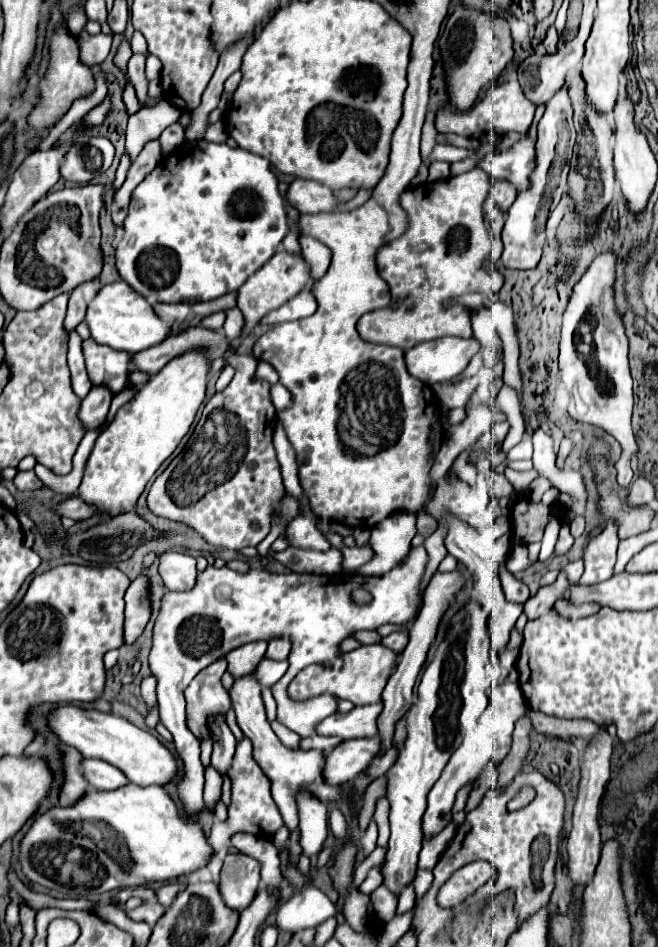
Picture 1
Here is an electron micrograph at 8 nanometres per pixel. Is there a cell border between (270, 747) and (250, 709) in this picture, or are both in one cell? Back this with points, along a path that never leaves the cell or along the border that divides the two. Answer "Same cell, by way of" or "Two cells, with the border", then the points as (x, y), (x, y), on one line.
Same cell, by way of (262, 741)

